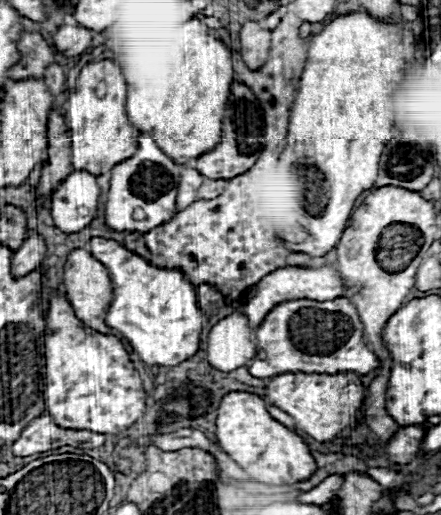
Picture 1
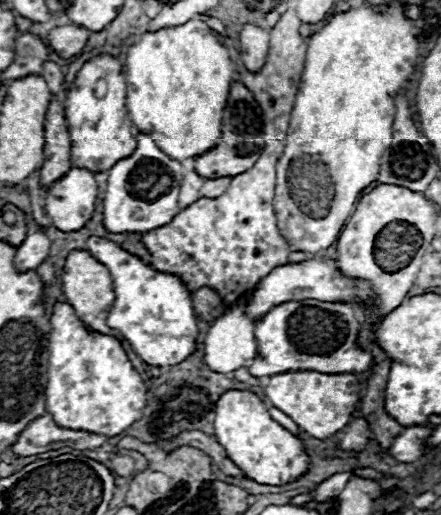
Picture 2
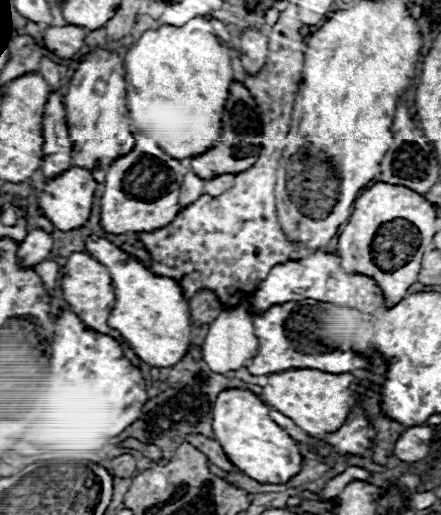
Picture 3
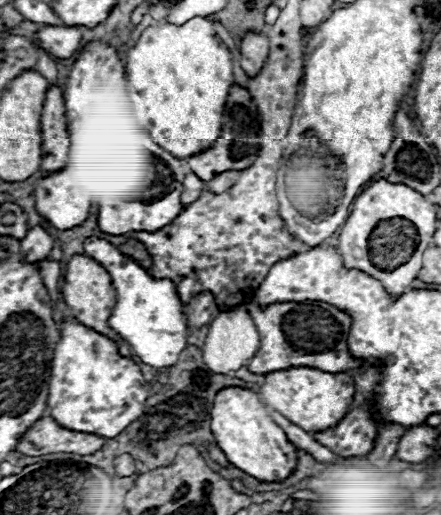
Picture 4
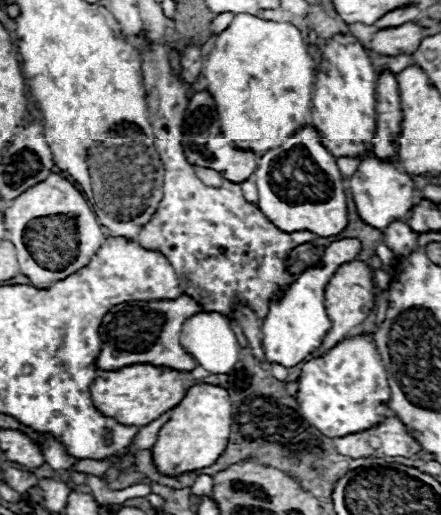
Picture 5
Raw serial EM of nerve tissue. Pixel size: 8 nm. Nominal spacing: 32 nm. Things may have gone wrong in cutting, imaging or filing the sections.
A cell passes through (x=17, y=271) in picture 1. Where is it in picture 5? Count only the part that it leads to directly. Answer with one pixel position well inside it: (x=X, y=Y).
(x=400, y=239)

